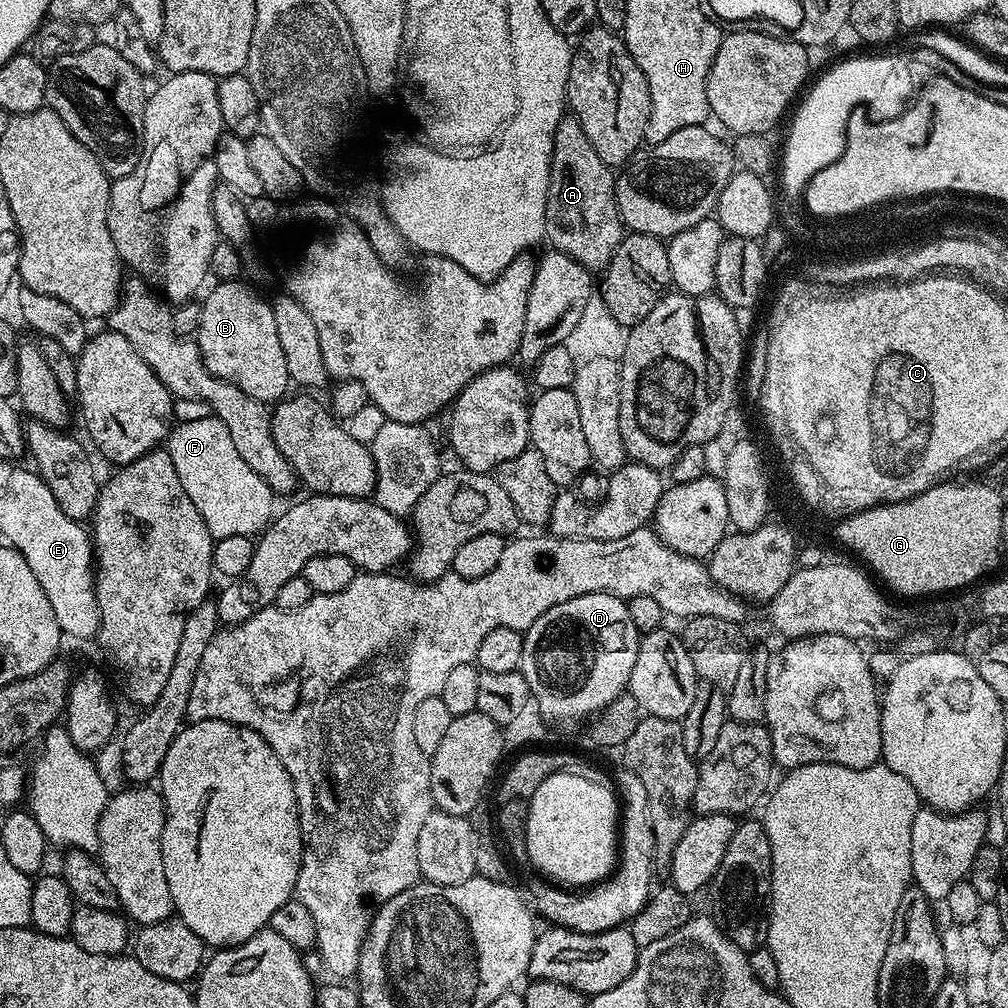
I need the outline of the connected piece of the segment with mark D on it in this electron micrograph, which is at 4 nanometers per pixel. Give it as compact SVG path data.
M605 592L582 594L578 598L570 598L570 602L558 602L553 608L546 610L546 614L542 614L542 618L538 618L538 622L534 622L526 629L524 632L524 645L522 646L522 662L518 671L526 678L528 690L535 692L539 697L544 712L547 712L548 716L555 717L561 726L568 726L568 724L574 723L575 720L582 719L583 716L588 716L587 718L595 717L608 704L614 702L615 699L618 699L620 695L626 692L630 682L630 674L634 674L634 662L638 662L640 637L641 632L636 628L635 622L632 620L627 603L621 600L619 596L606 594Z

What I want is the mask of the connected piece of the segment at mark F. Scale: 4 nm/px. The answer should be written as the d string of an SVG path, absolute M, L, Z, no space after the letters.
M211 415L198 418L198 422L177 423L169 431L166 447L174 461L174 470L178 470L182 490L194 502L194 510L202 514L202 522L206 522L213 541L230 535L252 538L268 527L274 516L272 488L246 466L246 458L238 455L230 430L218 417Z

